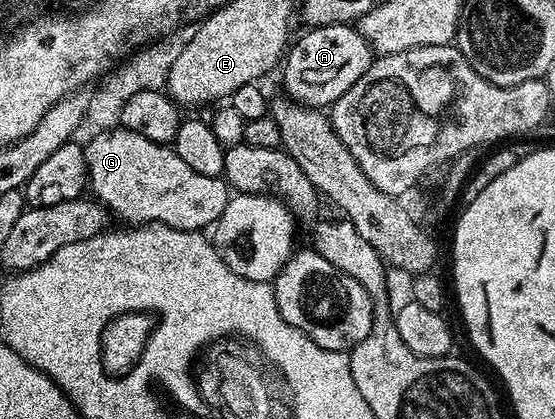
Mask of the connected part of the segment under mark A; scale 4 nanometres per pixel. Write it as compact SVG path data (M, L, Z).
M337 23L336 25L324 25L303 30L303 35L291 42L281 64L282 87L287 96L295 103L303 103L306 107L319 109L329 108L341 95L348 93L360 77L364 77L366 70L374 64L376 52L370 48L370 42L359 33L357 26L349 23Z

